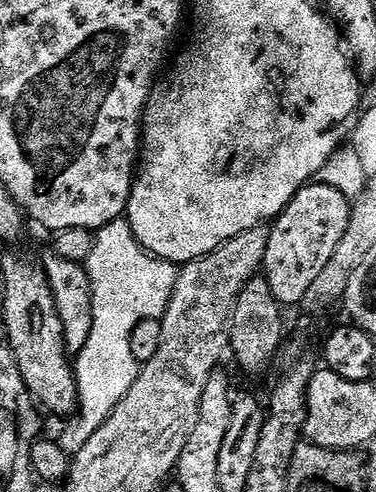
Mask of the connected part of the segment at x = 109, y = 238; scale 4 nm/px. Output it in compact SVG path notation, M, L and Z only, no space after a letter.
M124 217L116 218L111 224L102 226L96 231L93 246L83 265L91 282L93 323L91 324L91 336L87 336L87 344L75 358L77 412L66 421L69 423L66 424L65 431L59 435L61 447L71 456L77 454L79 448L83 448L83 444L87 444L91 436L95 436L95 432L99 432L99 428L111 416L119 400L127 396L131 384L135 384L139 364L135 356L131 356L131 332L135 332L135 328L143 320L148 318L160 320L165 315L178 272L178 267L174 263L157 258L141 247Z

